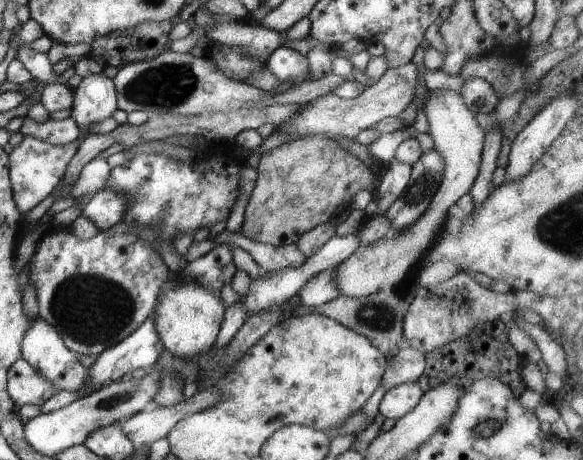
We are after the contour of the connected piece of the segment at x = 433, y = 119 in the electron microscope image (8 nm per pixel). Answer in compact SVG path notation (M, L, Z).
M450 89L435 90L427 101L423 104L423 110L427 118L428 130L427 133L431 136L433 147L441 154L444 163L443 175L436 189L435 195L430 199L427 209L424 210L423 215L415 220L415 223L407 226L401 233L396 233L391 237L384 236L378 242L359 246L359 248L348 256L343 262L340 262L335 268L335 284L338 288L339 295L348 297L360 297L362 295L369 295L376 292L382 285L390 285L391 287L399 290L403 282L412 274L415 267L420 262L420 258L424 252L431 246L432 242L436 240L436 236L443 232L445 228L445 220L448 211L455 207L455 202L464 196L469 191L472 181L477 175L479 164L481 161L481 148L483 147L483 136L485 132L483 128L476 122L475 114L470 112L460 93Z

